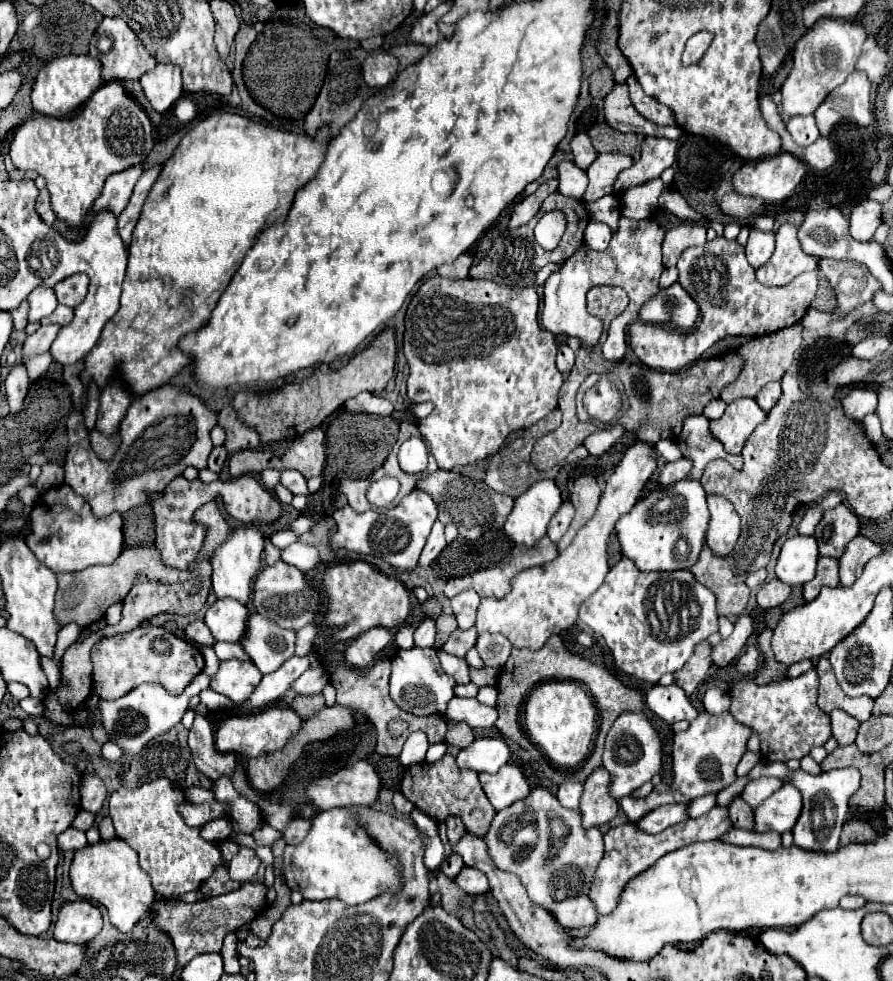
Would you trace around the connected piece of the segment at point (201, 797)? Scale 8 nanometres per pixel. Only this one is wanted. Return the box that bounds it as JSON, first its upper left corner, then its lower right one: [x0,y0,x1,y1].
[183,787,215,803]

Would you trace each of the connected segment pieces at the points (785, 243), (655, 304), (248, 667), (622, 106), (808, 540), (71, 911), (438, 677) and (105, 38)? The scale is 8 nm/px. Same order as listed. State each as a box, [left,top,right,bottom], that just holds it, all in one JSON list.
[[757,225,817,287],[639,285,699,331],[209,659,261,705],[605,83,681,139],[775,535,819,587],[55,901,101,943],[391,647,455,717],[89,17,157,83]]

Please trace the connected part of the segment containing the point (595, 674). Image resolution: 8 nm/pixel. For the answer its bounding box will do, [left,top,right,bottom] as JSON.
[501,635,645,781]

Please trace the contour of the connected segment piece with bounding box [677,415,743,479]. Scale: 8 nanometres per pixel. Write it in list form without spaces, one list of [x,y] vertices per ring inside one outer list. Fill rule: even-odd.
[[[691,415],[685,419],[677,437],[677,445],[683,457],[689,457],[693,461],[693,469],[689,473],[691,479],[701,479],[705,465],[713,459],[725,459],[735,469],[743,467],[743,457],[731,455],[723,449],[723,443],[711,435],[709,419],[703,415]]]

